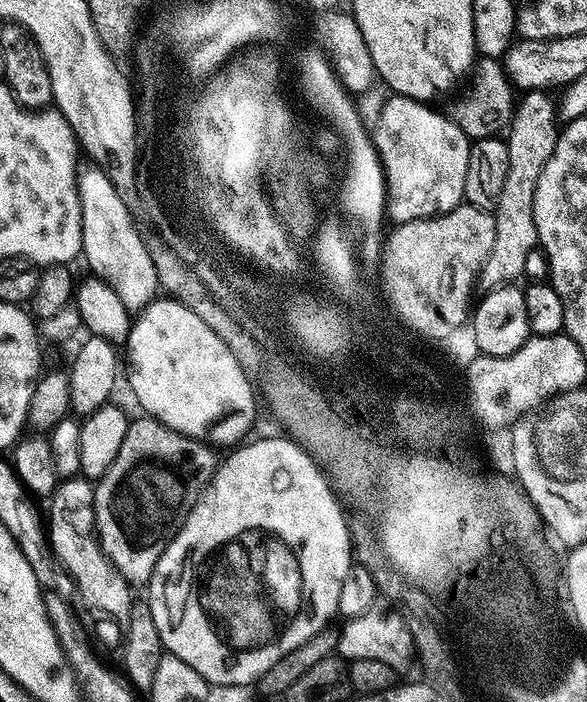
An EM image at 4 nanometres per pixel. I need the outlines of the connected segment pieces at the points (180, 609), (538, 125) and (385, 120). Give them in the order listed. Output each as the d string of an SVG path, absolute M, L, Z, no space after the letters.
M283 435L272 436L269 440L256 440L253 444L244 442L235 450L229 451L228 456L219 461L218 467L212 474L211 480L207 481L206 487L199 493L200 497L196 500L196 505L188 512L188 517L175 529L174 535L169 540L166 550L162 554L162 558L158 558L158 566L154 566L154 574L150 577L146 585L146 599L150 606L150 614L154 614L154 626L158 626L158 634L160 640L164 643L165 649L171 655L182 658L182 662L186 662L186 666L194 666L194 670L198 670L198 674L202 674L202 678L208 681L209 685L216 686L216 684L253 684L259 681L261 676L266 674L266 670L270 670L270 666L274 666L274 662L278 662L278 658L282 658L286 654L290 654L298 646L302 646L302 642L306 642L322 631L323 628L329 627L331 616L335 617L338 613L338 594L342 594L342 578L346 578L349 568L353 567L354 560L352 560L352 540L348 537L348 524L344 521L344 512L340 509L341 501L338 499L337 493L333 489L333 485L325 476L319 464L310 457L303 448L296 443L295 440L285 438Z
M528 90L519 97L515 105L510 123L507 125L506 143L508 146L508 177L502 186L502 194L498 194L494 205L494 244L490 246L490 252L480 267L478 275L478 288L481 293L491 292L493 288L511 285L524 276L526 266L526 254L530 254L532 248L537 247L536 227L534 226L534 190L538 186L538 174L542 172L542 166L546 164L558 135L558 120L554 115L554 102L548 98L549 93L544 90Z
M392 94L381 103L376 124L371 125L370 137L383 168L383 185L386 189L386 216L392 222L423 220L442 212L449 212L464 200L466 162L470 137L447 115L444 116L427 103L411 100L408 96Z

